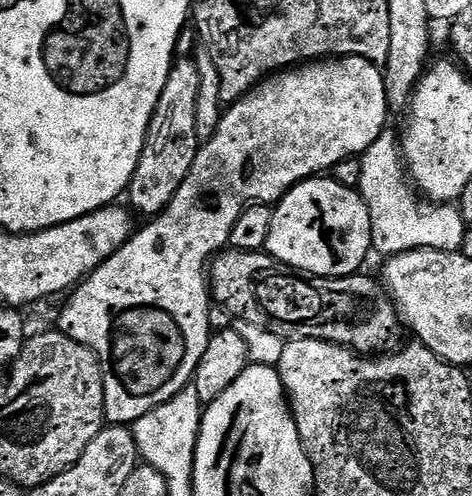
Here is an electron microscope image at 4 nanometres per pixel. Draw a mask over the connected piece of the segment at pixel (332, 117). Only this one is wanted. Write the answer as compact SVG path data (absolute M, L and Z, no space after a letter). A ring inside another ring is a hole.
M336 56L334 58L312 60L298 66L292 66L286 70L280 70L260 80L251 91L246 92L237 103L230 105L224 111L221 122L213 134L213 138L206 140L202 147L200 147L197 158L193 162L193 166L189 170L185 182L181 182L181 190L177 190L173 202L169 202L167 209L159 213L150 222L144 223L147 225L140 232L138 229L131 239L126 240L101 267L90 273L66 297L66 299L68 298L67 305L64 306L63 313L59 316L57 328L58 331L64 332L66 336L73 338L79 344L84 344L88 350L95 353L95 357L99 360L99 365L103 367L103 385L105 386L103 415L108 425L133 425L135 420L141 418L142 415L149 414L155 407L169 402L187 384L194 381L197 362L201 362L201 354L205 354L205 346L209 346L213 335L213 327L211 328L211 308L213 309L213 301L209 287L209 261L230 245L233 226L237 222L237 218L241 218L241 214L245 209L250 204L274 205L276 202L282 200L284 194L290 188L294 188L301 181L309 180L326 173L323 172L326 168L327 171L334 169L337 162L361 157L364 152L369 150L369 146L377 140L383 130L388 127L387 115L389 115L389 109L387 106L387 95L385 94L383 72L380 65L371 64L365 58L357 58L356 56Z

